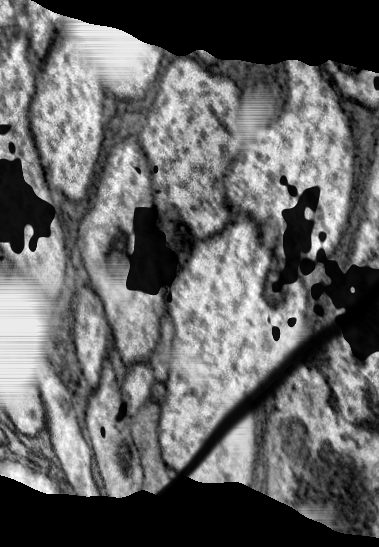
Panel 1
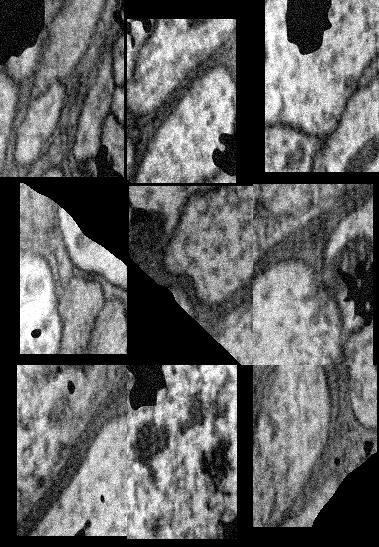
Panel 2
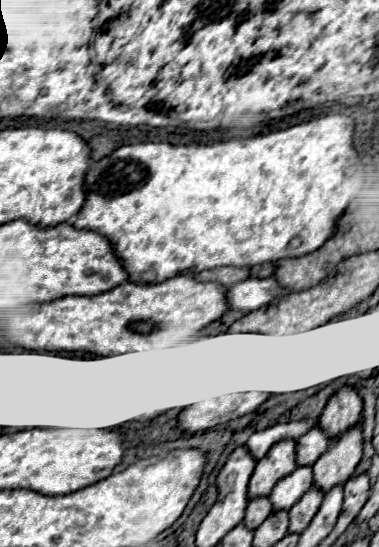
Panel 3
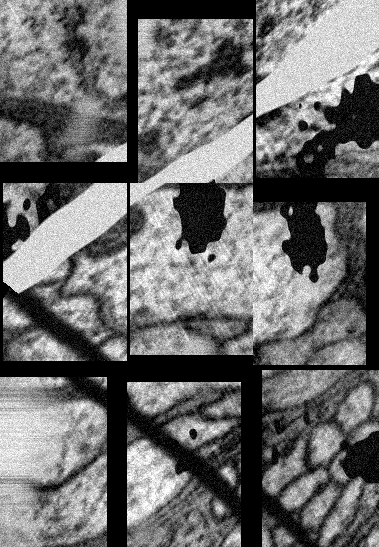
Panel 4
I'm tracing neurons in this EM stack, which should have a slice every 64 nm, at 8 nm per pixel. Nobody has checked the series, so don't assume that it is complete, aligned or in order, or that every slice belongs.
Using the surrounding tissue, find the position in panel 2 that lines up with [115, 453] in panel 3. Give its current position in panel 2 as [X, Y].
[225, 86]

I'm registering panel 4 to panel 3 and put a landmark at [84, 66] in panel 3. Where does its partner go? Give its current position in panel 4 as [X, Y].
[65, 44]

